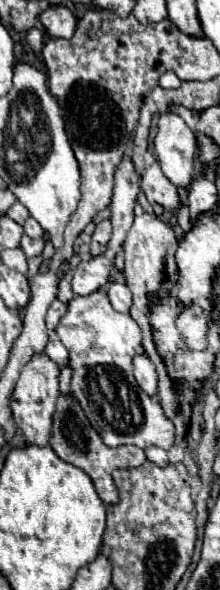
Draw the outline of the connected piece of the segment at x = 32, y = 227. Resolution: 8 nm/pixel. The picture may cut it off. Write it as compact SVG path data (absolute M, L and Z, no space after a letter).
M29 217L29 219L25 221L23 229L25 229L25 233L27 233L31 239L41 239L41 237L43 237L43 229L41 229L41 225L39 225L33 217Z

